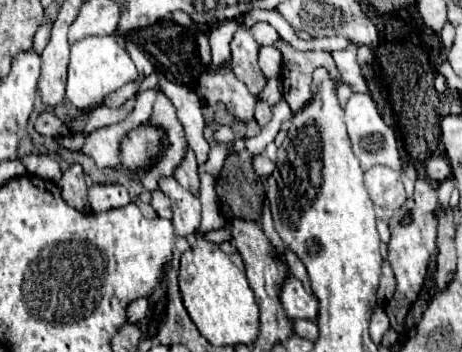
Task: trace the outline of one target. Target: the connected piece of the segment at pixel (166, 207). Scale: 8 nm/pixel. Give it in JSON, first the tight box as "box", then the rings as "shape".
{"box":[151,190,171,218],"shape":[[[155,190],[155,192],[153,192],[151,206],[155,208],[155,212],[157,212],[161,218],[171,218],[171,202],[169,202],[169,198],[167,198],[161,190]]]}

